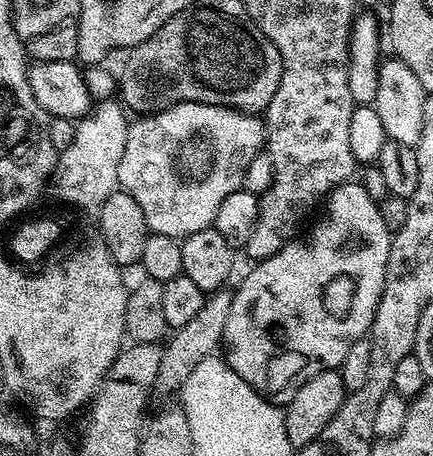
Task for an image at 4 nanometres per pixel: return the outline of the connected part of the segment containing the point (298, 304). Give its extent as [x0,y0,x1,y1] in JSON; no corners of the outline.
[222,179,392,407]

